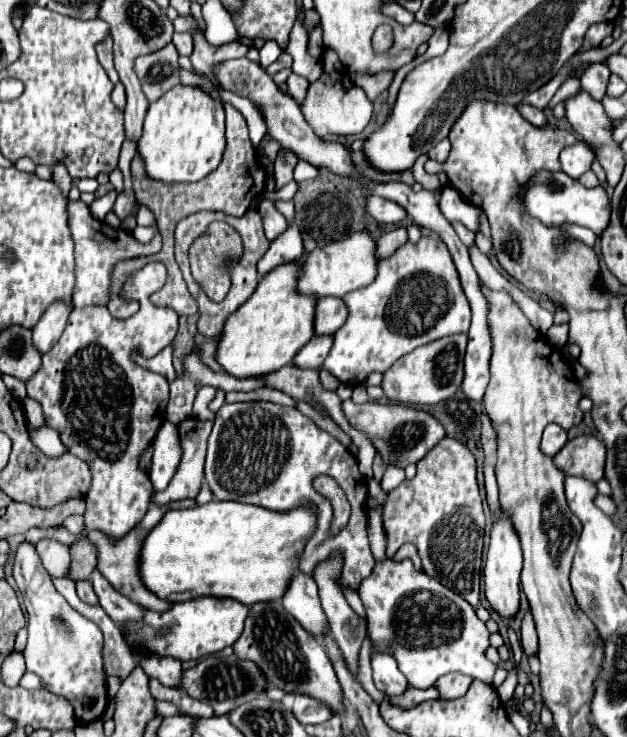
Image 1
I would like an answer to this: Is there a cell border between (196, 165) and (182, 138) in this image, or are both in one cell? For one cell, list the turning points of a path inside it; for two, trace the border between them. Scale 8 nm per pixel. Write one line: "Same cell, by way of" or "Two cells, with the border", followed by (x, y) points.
Same cell, by way of (193, 154)

